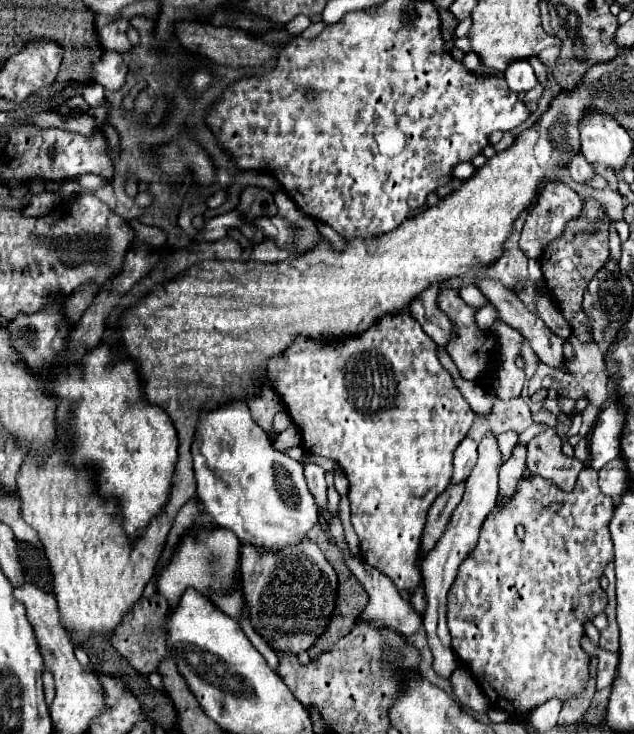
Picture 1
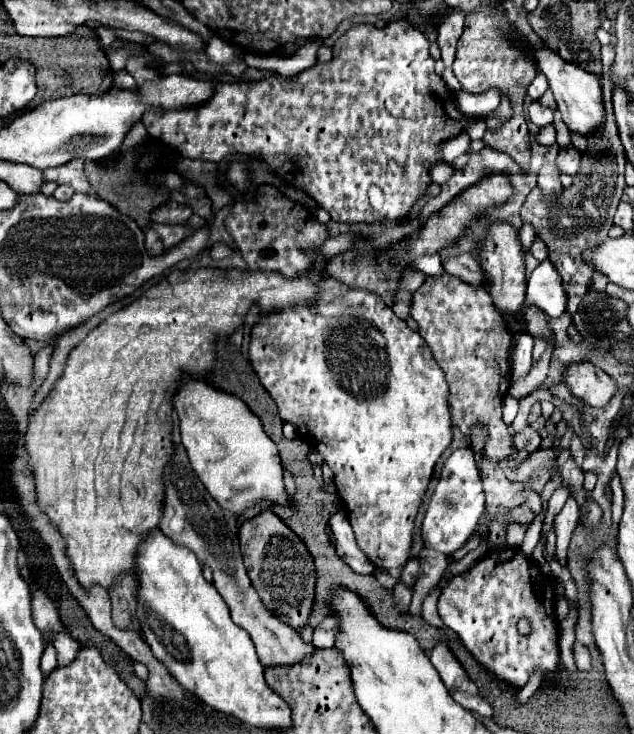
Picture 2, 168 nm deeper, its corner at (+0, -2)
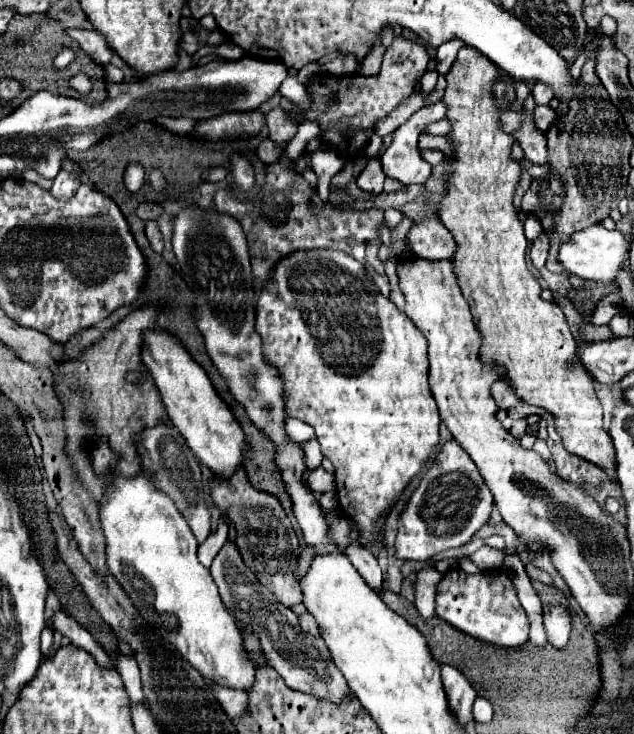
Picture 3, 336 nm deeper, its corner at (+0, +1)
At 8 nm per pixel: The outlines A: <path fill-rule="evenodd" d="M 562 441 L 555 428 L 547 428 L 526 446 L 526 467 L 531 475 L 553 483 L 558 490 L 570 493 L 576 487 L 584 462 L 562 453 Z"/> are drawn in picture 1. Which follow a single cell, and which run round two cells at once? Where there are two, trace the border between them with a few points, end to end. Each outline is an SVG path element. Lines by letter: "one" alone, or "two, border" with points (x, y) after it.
A: one

